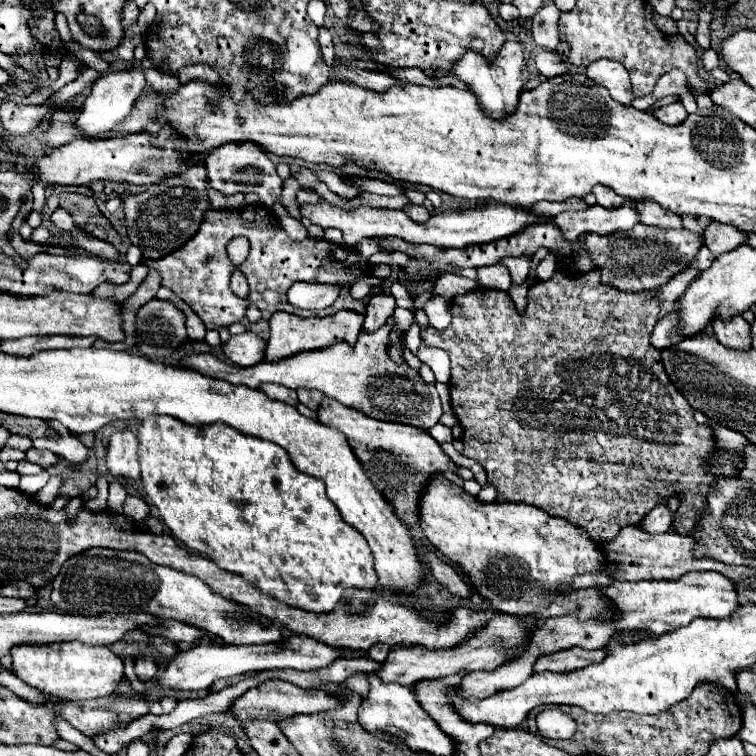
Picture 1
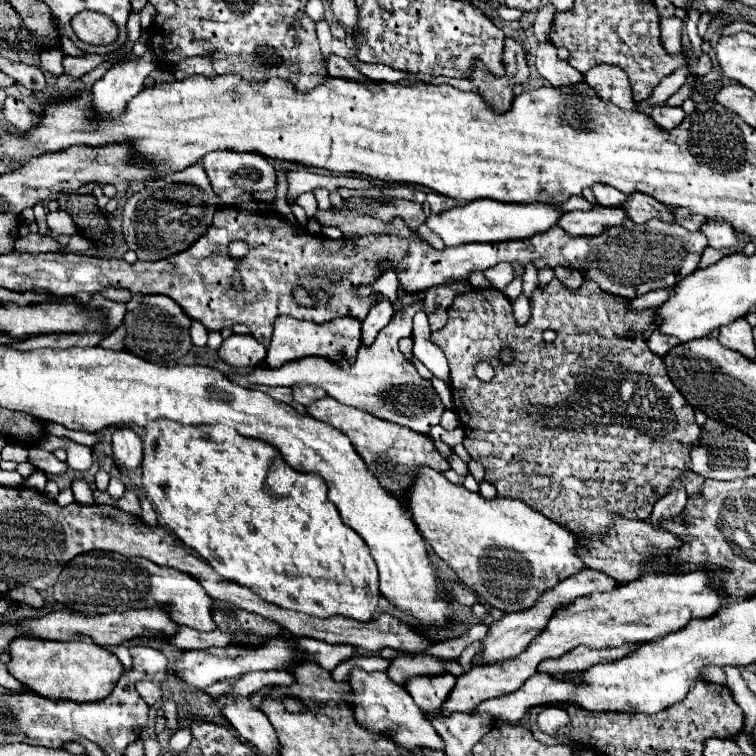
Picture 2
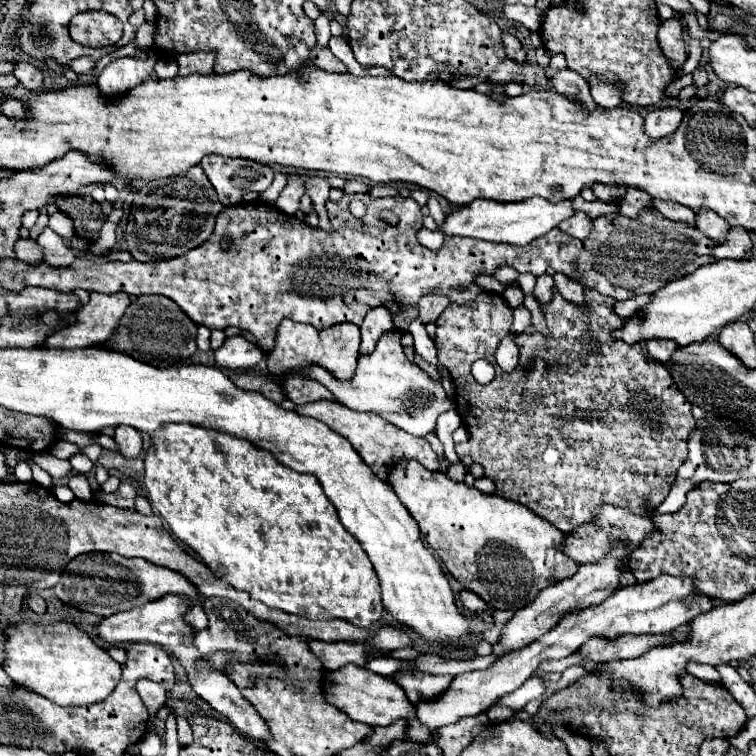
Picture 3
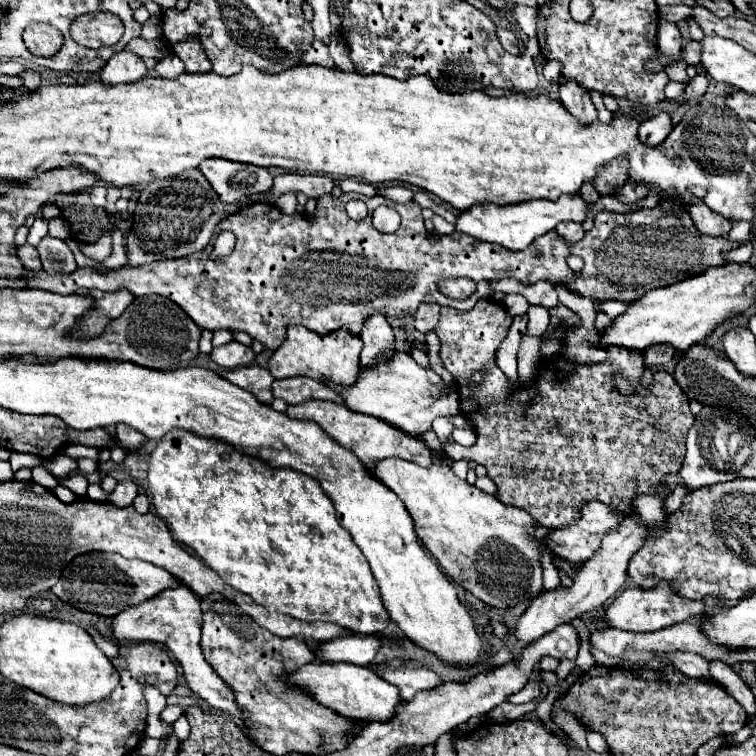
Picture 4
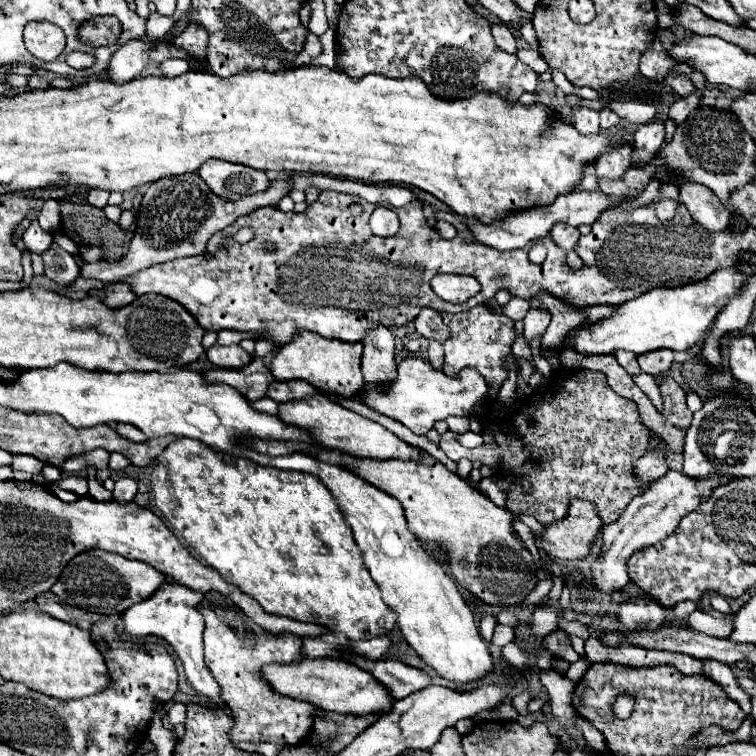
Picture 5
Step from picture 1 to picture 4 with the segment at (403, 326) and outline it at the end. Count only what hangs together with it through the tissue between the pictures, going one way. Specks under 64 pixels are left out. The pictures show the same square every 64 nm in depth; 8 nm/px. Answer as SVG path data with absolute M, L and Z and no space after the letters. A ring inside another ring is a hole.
M394 350L390 356L380 352L372 366L360 368L358 380L350 386L340 386L330 380L324 380L324 384L338 392L350 410L372 414L418 438L432 428L432 422L438 416L460 414L460 398L456 388L448 388L434 370L420 368L410 354L398 350Z

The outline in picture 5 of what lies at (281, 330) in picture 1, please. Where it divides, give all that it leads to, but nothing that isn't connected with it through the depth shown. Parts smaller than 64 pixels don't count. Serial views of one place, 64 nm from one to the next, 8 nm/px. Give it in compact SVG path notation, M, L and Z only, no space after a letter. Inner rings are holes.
M300 330L288 344L284 344L274 354L270 372L276 380L308 380L310 384L324 392L350 398L356 396L364 384L360 372L360 356L362 342L344 342L338 338L324 338L320 334Z

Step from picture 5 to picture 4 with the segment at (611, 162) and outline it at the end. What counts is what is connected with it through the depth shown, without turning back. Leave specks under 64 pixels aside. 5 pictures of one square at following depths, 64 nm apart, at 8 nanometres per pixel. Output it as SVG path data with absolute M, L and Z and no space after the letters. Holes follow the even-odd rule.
M608 164L608 168L604 168L604 172L598 172L596 180L592 180L600 196L614 196L616 188L624 186L624 182L626 182L624 164Z

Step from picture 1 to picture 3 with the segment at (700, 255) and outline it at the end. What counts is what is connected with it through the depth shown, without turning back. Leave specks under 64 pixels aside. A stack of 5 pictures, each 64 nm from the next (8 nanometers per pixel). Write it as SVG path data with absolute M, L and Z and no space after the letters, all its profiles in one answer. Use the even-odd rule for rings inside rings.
M732 227L728 233L728 237L724 246L716 246L712 248L712 256L714 260L720 260L720 258L744 258L744 252L752 248L752 242L750 242L750 236L744 228Z

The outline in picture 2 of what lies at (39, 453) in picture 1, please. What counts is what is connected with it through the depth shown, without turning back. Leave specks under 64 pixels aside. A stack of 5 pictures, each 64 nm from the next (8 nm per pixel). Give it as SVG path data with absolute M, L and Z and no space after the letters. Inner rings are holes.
M32 446L28 452L30 452L28 462L34 464L38 470L42 470L46 474L64 474L66 472L66 462L60 462L52 452L40 450L36 446Z

